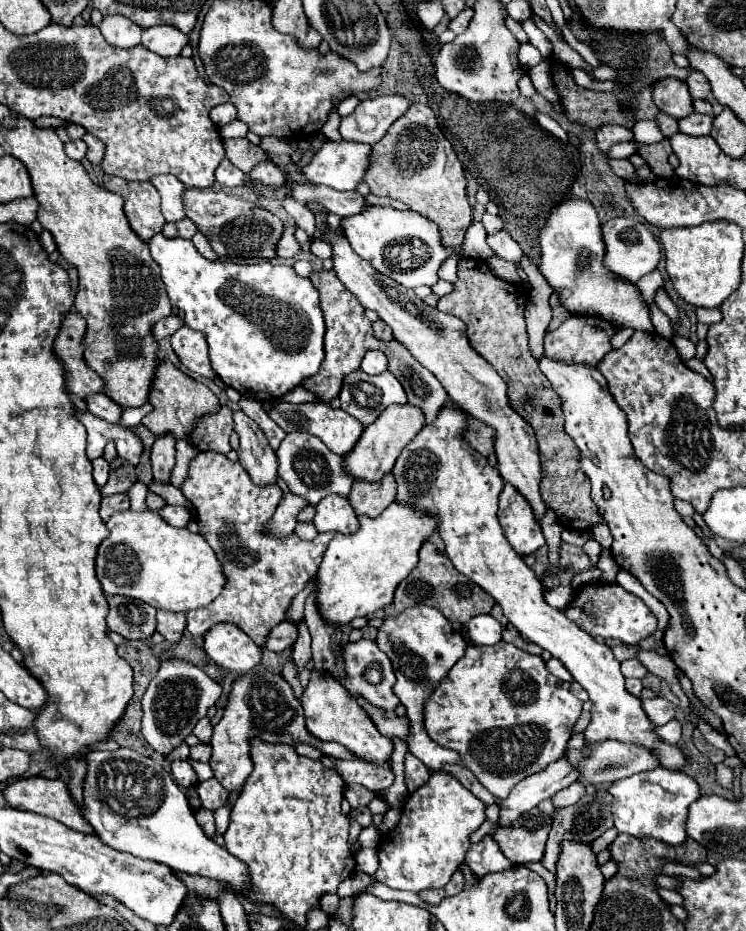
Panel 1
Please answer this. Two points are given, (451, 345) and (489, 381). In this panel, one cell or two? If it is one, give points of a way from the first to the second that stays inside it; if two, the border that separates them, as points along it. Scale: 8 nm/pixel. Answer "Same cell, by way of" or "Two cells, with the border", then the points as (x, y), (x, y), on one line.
Same cell, by way of (469, 365)

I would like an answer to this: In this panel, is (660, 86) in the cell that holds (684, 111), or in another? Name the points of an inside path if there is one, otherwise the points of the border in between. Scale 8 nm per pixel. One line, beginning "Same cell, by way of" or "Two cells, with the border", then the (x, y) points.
Same cell, by way of (676, 95)

